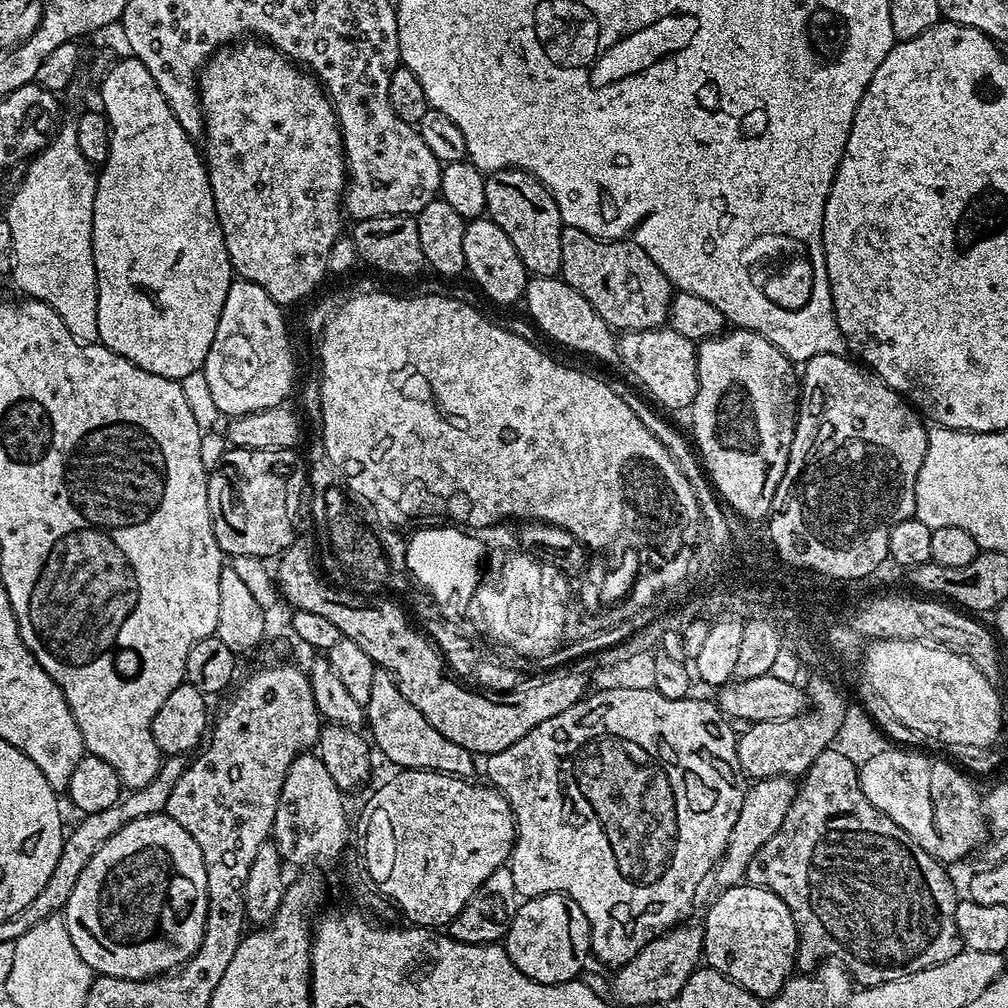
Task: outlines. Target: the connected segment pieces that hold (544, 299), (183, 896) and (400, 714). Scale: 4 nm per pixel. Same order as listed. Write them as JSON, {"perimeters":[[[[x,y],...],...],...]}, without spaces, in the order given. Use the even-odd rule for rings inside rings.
{"perimeters":[[[[532,276],[528,282],[528,289],[524,291],[523,307],[528,307],[528,312],[532,315],[532,320],[553,340],[556,344],[561,344],[564,348],[573,348],[576,352],[581,352],[584,356],[593,356],[596,360],[616,360],[618,356],[618,336],[614,329],[609,326],[604,319],[586,302],[574,286],[570,286],[562,278],[556,276]]],[[[166,814],[138,818],[108,838],[86,862],[62,911],[70,942],[74,942],[74,950],[82,954],[82,962],[86,962],[93,973],[127,980],[163,976],[185,964],[200,948],[207,917],[208,887],[202,850],[198,850],[198,842]]],[[[377,668],[372,679],[370,702],[363,705],[366,728],[372,731],[371,743],[375,751],[385,756],[397,769],[425,768],[427,772],[445,772],[451,776],[471,777],[476,764],[474,754],[458,742],[450,742],[450,738],[442,738],[426,718],[410,702],[406,702],[406,694],[397,686],[396,679],[385,668]]]]}

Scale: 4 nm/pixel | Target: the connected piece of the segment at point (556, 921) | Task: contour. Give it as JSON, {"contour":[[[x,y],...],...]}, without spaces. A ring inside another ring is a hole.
{"contour":[[[563,892],[534,896],[525,899],[517,907],[502,943],[510,962],[514,962],[514,966],[518,966],[518,970],[526,978],[539,984],[570,982],[577,979],[585,971],[586,965],[584,963],[590,960],[592,950],[590,922],[586,922],[586,914],[582,914],[582,906],[578,906],[578,902],[574,902],[574,898],[565,896]]]}

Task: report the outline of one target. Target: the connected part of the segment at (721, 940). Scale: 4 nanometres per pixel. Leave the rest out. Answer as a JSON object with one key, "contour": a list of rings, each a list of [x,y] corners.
{"contour":[[[747,882],[738,884],[735,888],[723,889],[719,895],[720,897],[709,906],[708,913],[705,914],[704,921],[702,921],[703,959],[706,961],[707,967],[721,972],[728,980],[734,981],[738,986],[742,986],[748,992],[760,997],[761,1001],[767,1002],[778,995],[797,967],[798,941],[794,918],[786,906],[786,902],[782,902],[782,898],[778,898],[778,894]]]}

